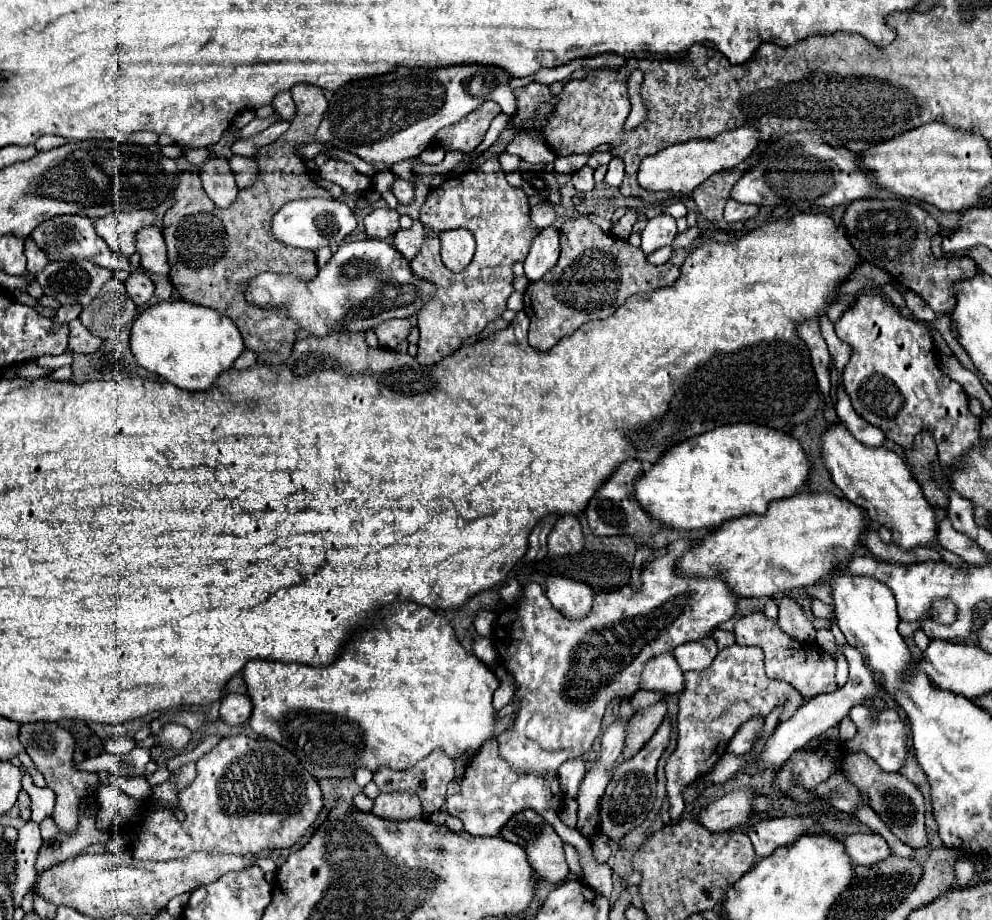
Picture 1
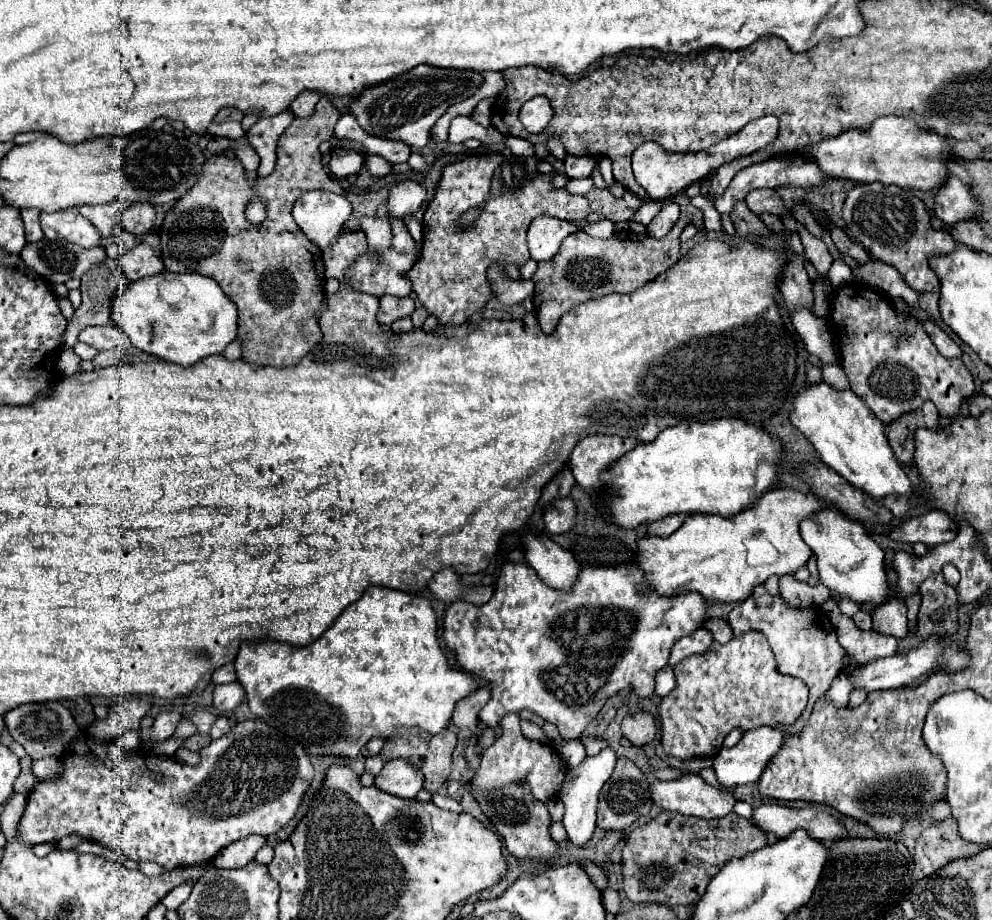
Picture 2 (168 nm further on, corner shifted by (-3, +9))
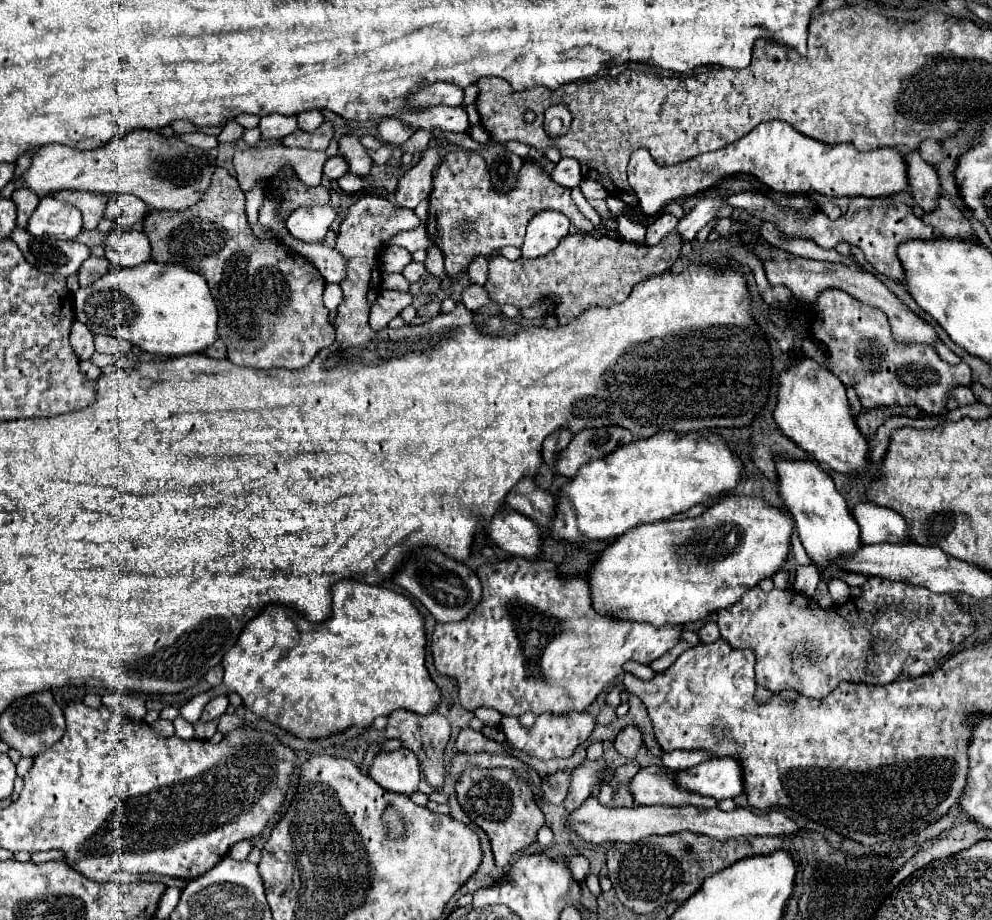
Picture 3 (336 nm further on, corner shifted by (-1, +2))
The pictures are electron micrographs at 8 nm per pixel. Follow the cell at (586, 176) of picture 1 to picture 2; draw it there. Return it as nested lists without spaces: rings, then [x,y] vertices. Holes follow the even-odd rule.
[[[566,155],[564,159],[564,169],[566,175],[570,179],[580,179],[580,177],[588,177],[592,173],[596,165],[594,157],[574,157],[574,155]]]

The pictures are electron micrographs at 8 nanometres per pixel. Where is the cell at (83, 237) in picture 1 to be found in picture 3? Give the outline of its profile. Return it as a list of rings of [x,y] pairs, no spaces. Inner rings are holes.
[[[42,198],[30,216],[28,232],[38,238],[54,236],[58,240],[76,240],[82,232],[82,214],[58,198]]]

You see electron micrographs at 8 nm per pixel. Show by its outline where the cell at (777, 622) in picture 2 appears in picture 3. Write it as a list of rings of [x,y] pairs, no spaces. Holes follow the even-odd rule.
[[[874,576],[874,578],[868,578],[868,582],[862,586],[864,594],[860,598],[856,598],[856,602],[850,598],[846,604],[842,606],[832,606],[832,610],[824,610],[818,606],[816,600],[804,596],[804,594],[796,594],[796,592],[788,592],[788,590],[778,590],[774,588],[772,592],[762,592],[760,586],[756,586],[754,590],[748,590],[744,596],[742,596],[742,602],[736,602],[734,606],[726,608],[726,610],[720,610],[718,612],[718,628],[720,628],[720,634],[722,638],[732,646],[732,648],[750,648],[754,650],[758,662],[756,662],[756,682],[766,686],[768,690],[772,692],[784,692],[784,690],[794,690],[802,696],[808,696],[808,698],[816,698],[816,700],[822,700],[826,698],[826,694],[830,694],[830,690],[834,690],[840,682],[848,680],[848,682],[866,682],[866,684],[878,684],[878,682],[894,682],[902,676],[908,676],[908,678],[918,678],[922,674],[926,674],[934,662],[946,658],[950,652],[956,650],[956,646],[974,632],[974,620],[970,614],[962,612],[960,610],[960,604],[954,602],[948,594],[934,594],[930,592],[928,588],[924,586],[914,586],[914,584],[908,584],[908,582],[894,582],[894,580],[888,580],[888,578],[880,578],[880,576]]]

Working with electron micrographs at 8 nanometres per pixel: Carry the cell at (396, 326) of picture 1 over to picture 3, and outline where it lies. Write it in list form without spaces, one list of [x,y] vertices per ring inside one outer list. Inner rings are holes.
[[[382,290],[380,296],[376,298],[374,306],[370,308],[370,326],[372,326],[372,330],[382,330],[384,326],[388,326],[388,322],[392,318],[396,318],[410,304],[412,304],[412,296],[408,292]]]

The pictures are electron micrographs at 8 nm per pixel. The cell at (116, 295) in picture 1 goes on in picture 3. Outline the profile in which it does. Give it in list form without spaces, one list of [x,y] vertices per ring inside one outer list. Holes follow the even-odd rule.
[[[92,256],[90,260],[86,260],[80,270],[78,270],[78,280],[80,280],[80,286],[88,286],[92,284],[94,280],[102,278],[104,274],[108,274],[108,270],[112,272],[114,266],[110,266],[110,262],[106,258],[96,258]]]

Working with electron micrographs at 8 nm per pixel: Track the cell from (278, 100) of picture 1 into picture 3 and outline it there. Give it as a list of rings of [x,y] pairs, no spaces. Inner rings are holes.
[[[306,110],[298,114],[298,128],[304,132],[312,132],[314,128],[320,126],[320,122],[324,120],[324,116],[320,114],[320,110]]]

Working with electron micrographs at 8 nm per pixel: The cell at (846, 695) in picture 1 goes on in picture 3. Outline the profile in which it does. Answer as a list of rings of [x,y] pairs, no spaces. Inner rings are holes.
[[[734,756],[712,758],[694,768],[680,770],[674,774],[674,780],[682,788],[690,788],[692,792],[712,796],[716,800],[736,798],[744,792],[742,762]]]

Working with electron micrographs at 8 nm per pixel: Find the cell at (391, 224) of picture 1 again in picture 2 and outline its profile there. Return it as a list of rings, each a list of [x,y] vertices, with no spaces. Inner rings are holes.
[[[402,181],[390,189],[388,195],[388,215],[400,219],[412,215],[426,199],[426,189],[418,181]]]

